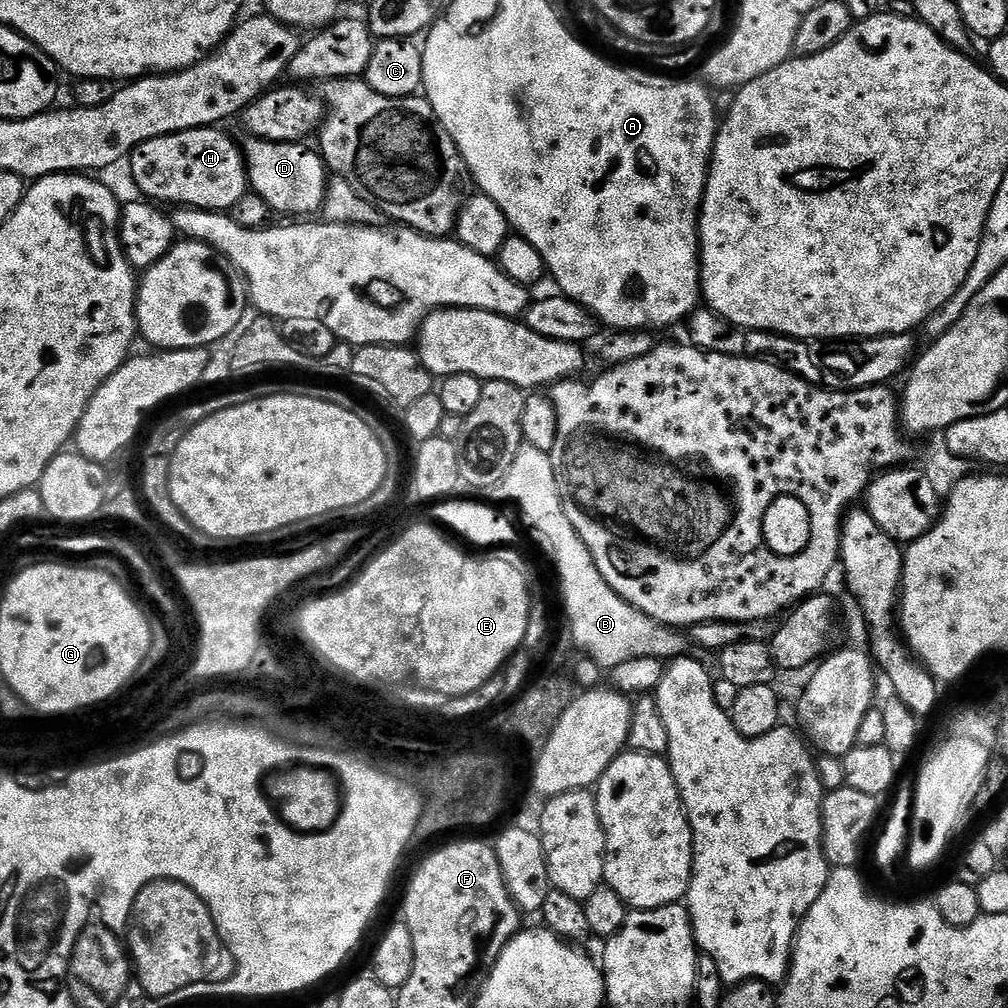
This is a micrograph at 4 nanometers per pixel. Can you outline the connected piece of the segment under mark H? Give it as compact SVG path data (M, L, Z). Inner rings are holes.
M205 126L175 132L162 138L150 138L150 142L142 142L132 152L132 180L140 187L139 195L161 205L183 206L186 208L201 208L207 212L228 212L235 209L242 197L248 195L248 165L244 162L244 153L239 143L235 144L224 133L220 126Z

